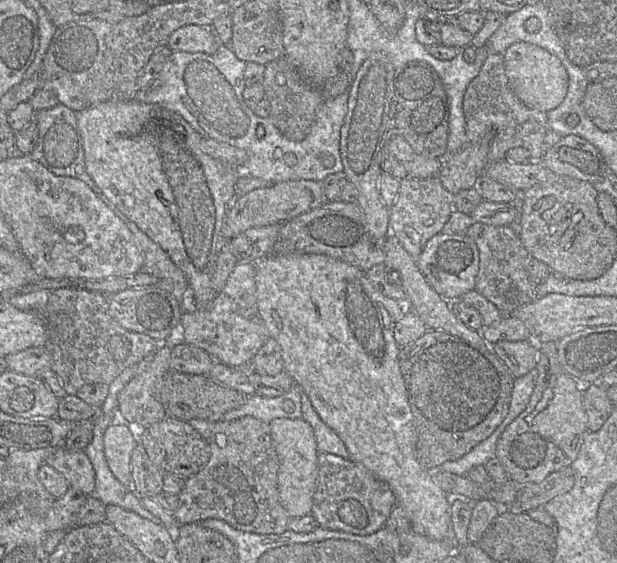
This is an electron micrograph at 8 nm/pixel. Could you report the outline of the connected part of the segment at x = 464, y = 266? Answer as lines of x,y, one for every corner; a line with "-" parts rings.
440,232
426,243
416,264
429,285
441,297
454,301
466,292
474,290
479,269
479,251
475,242
465,233

